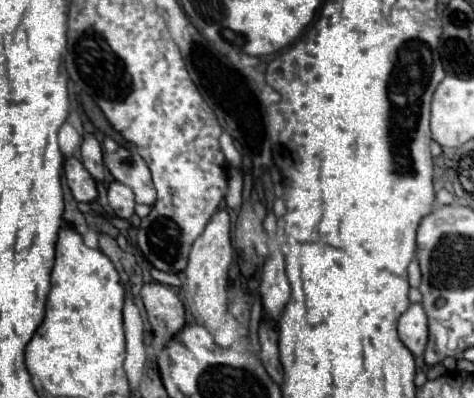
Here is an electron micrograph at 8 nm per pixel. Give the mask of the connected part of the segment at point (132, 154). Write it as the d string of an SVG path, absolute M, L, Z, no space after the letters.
M119 147L115 153L105 153L103 161L117 181L133 189L137 203L145 205L155 203L155 187L151 181L151 171L147 163L137 155L137 151Z

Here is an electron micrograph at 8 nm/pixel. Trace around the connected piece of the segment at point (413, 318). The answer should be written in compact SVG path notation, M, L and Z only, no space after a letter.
M419 303L399 317L399 339L413 355L423 355L427 345L427 315Z

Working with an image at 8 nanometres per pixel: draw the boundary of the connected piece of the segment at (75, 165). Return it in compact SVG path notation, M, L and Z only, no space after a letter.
M69 157L65 161L65 177L67 177L67 185L77 201L83 201L83 203L97 201L97 185L79 159Z

